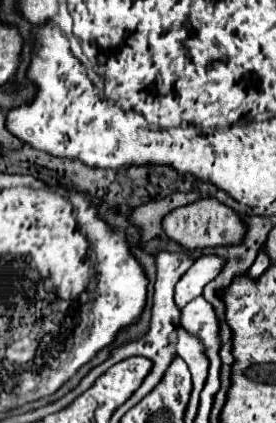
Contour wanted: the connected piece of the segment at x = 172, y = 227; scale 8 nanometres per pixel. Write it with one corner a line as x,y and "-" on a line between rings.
203,198
199,202
181,206
171,210
163,222
163,232
167,234
167,238
171,238
173,242
177,242
179,246
183,246
185,250
197,250
197,248
215,248
215,246
235,246
241,244
245,234
247,234
247,226
243,224
241,216
231,210
229,206
213,200
213,198

